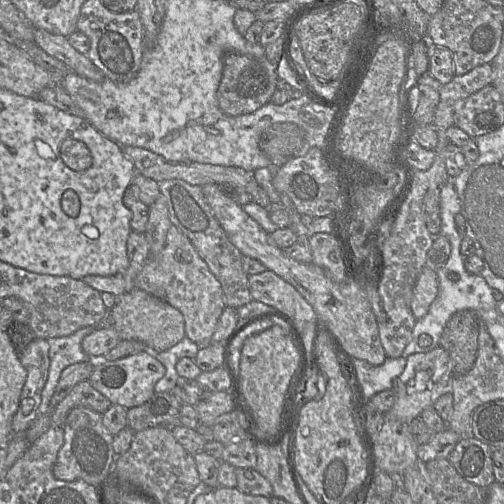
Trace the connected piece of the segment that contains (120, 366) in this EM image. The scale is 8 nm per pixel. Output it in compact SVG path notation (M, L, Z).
M141 351L121 359L96 365L88 380L111 403L130 409L144 404L153 396L154 387L164 374L164 365L146 351Z

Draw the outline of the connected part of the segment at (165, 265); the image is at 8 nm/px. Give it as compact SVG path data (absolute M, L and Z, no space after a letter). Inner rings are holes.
M172 225L167 233L163 250L158 255L150 254L148 256L142 270L135 279L135 289L143 290L162 299L179 310L185 321L185 337L195 342L200 349L211 343L211 337L215 332L218 320L226 307L222 286L191 241L178 228Z

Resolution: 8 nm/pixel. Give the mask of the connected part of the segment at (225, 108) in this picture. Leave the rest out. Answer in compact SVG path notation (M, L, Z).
M226 53L222 77L217 89L219 108L229 116L251 114L271 101L278 79L277 67L266 58Z

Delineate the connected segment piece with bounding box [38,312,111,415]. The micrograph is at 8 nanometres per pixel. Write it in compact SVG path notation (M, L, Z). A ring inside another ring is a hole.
M107 315L96 325L84 327L75 333L57 338L47 339L49 345L50 366L46 384L42 390L38 415L50 414L49 405L55 392L62 371L76 363L88 362L94 364L95 358L89 356L82 349L82 340L97 329L111 327L111 317Z

